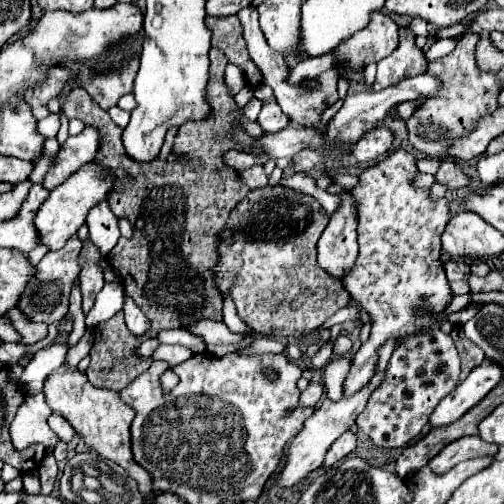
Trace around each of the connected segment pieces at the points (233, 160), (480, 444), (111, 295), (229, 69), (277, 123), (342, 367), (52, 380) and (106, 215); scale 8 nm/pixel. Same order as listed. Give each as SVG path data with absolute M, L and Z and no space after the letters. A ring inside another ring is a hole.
M230 150L223 154L223 162L225 162L229 168L237 170L237 172L243 172L243 170L255 166L255 164L265 164L267 161L268 155L266 154L256 156L238 152L236 150Z
M463 436L455 442L451 442L449 446L445 446L429 462L429 468L435 474L445 474L447 470L451 470L455 464L459 464L463 460L477 458L477 456L487 456L487 454L495 454L495 452L497 452L497 446L483 442L479 436Z
M109 282L103 286L103 290L97 294L95 306L87 314L87 328L93 328L99 322L109 320L115 312L119 312L125 304L124 289L121 282Z
M228 64L225 68L225 83L231 94L236 95L247 85L245 73L234 64Z
M259 88L257 98L263 102L263 110L257 118L257 124L261 126L263 132L277 132L283 130L289 124L289 118L283 114L279 104L275 102L275 96L269 88ZM267 90L267 92L265 92Z
M347 356L331 358L329 364L323 368L323 384L331 400L339 400L343 396L343 382L349 374L349 368L351 368L351 360Z
M63 364L55 370L55 374L49 374L45 378L43 394L45 394L45 400L51 406L51 410L61 414L63 418L67 418L67 422L75 428L77 434L83 436L83 440L89 448L97 450L99 456L119 464L139 484L139 490L145 496L153 494L149 474L137 466L137 462L133 460L133 454L131 454L129 426L133 422L135 410L131 406L127 406L115 390L95 388L83 372L79 372L77 368L71 368L69 364Z
M103 200L97 208L93 208L87 216L89 226L89 240L99 248L101 256L111 252L111 248L119 240L119 228L117 228L117 216L111 212L109 202Z

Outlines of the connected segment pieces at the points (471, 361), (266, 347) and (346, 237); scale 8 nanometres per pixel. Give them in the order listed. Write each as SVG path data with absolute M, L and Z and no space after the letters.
M455 326L455 328L453 328L451 338L453 338L455 348L459 350L459 356L461 356L461 362L463 362L463 366L461 366L461 378L465 378L467 372L475 366L475 360L483 360L485 354L483 354L483 350L481 350L479 346L475 346L473 342L469 342L469 340L465 338L461 326Z
M263 337L255 339L248 348L237 352L245 355L258 355L263 353L280 354L284 350L285 347L280 342Z
M351 190L339 194L339 206L331 214L327 228L323 230L317 244L317 260L319 266L325 268L331 276L343 278L347 270L355 264L359 254L357 244L357 206L353 202Z

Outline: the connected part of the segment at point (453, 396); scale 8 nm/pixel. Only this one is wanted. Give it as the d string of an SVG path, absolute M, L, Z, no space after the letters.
M489 358L483 364L475 366L469 376L459 382L457 388L447 394L447 398L439 402L439 406L431 414L431 426L447 426L455 422L461 414L465 414L465 410L473 408L479 400L483 400L485 394L501 382L501 378L503 366Z

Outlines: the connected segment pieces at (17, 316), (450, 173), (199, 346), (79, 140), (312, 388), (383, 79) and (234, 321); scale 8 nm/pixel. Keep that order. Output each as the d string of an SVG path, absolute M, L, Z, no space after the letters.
M19 308L11 310L7 314L7 318L9 318L9 324L19 332L21 344L35 344L35 342L41 342L47 336L47 324L33 322Z
M451 160L441 162L441 168L437 170L435 178L437 178L437 182L447 184L449 188L467 188L469 186L469 178Z
M185 328L179 330L163 330L159 336L161 344L181 344L189 350L193 350L193 354L203 354L205 352L205 340Z
M85 126L81 134L69 136L65 146L59 150L55 166L47 172L43 186L53 190L61 182L65 182L71 172L79 170L87 162L93 162L97 150L99 150L99 130L95 126Z
M311 382L309 388L305 392L301 392L301 398L299 398L299 404L301 406L309 406L309 408L315 408L317 402L323 398L323 384L319 382Z
M399 28L399 46L383 60L377 62L377 78L373 90L383 90L405 78L427 72L425 52L415 46L415 34Z
M226 298L223 302L223 322L232 332L243 334L244 336L248 336L253 333L237 316L235 305L231 298Z

